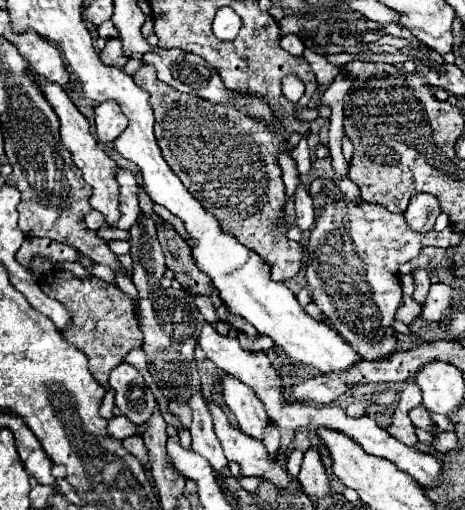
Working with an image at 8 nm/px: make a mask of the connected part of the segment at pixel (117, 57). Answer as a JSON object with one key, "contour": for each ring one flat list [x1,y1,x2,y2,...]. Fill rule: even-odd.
{"contour":[[108,39,106,47,100,51,100,61,104,65,116,65,116,67,124,67,126,65,126,57,122,55,122,43,120,39]]}

